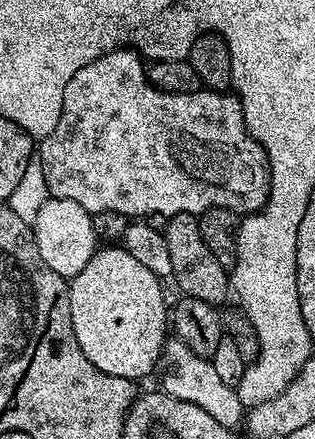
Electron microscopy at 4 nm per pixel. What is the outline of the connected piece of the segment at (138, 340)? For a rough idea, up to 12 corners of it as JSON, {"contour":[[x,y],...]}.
{"contour":[[103,246],[70,281],[77,346],[138,381],[169,336],[160,277]]}

